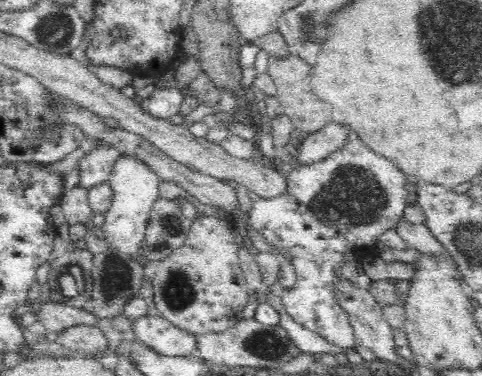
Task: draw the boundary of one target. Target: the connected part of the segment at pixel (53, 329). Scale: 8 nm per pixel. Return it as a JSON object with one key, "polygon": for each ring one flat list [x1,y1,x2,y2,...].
{"polygon":[[46,302,38,304,35,308,36,320,42,323,44,330,52,338,64,329,78,326,97,326,99,319,90,314,86,308,78,308,68,304,54,304]]}

